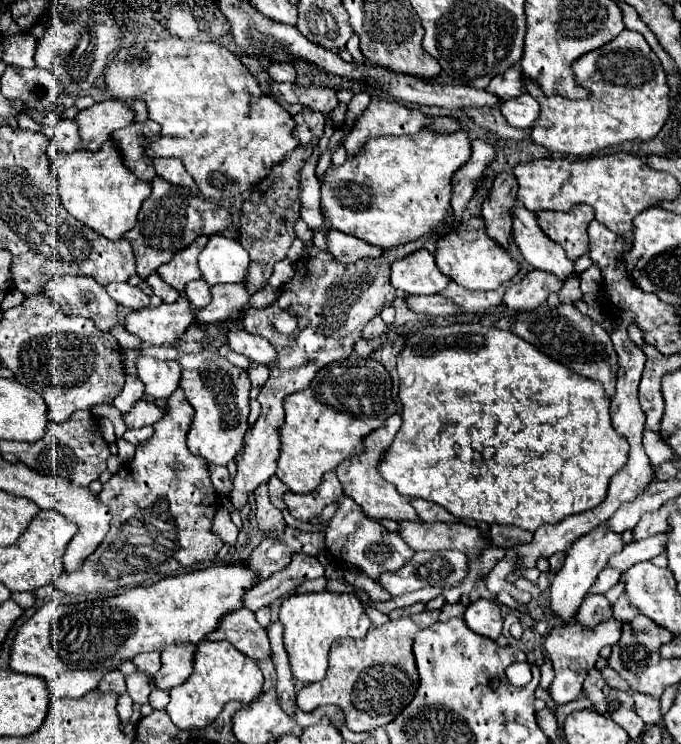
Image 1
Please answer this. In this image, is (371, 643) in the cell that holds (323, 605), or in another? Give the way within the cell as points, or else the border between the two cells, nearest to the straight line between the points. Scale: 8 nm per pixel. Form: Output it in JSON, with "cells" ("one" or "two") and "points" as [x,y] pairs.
{"cells":"two","points":[[307,685],[319,682],[326,677],[329,653],[335,641],[342,638],[362,639],[366,636],[372,625]]}

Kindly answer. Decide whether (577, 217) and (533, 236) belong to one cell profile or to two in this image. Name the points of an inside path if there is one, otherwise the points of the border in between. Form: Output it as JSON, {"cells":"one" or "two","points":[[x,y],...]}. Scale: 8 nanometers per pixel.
{"cells":"two","points":[[536,214],[538,226],[544,231],[544,234],[552,242],[562,246],[566,256],[570,260],[575,261]]}

